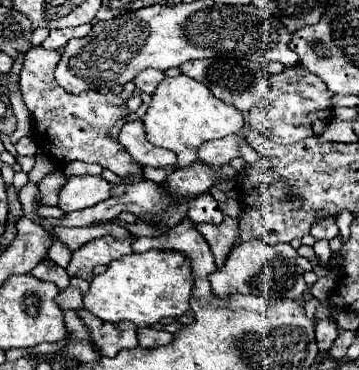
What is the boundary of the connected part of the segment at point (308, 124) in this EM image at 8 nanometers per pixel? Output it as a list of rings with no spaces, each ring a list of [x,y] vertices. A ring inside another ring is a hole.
[[[288,67],[284,73],[270,77],[270,91],[250,109],[250,127],[274,143],[288,145],[304,141],[306,137],[320,135],[324,131],[332,115],[330,97],[332,93],[316,75],[304,71],[304,67]]]

